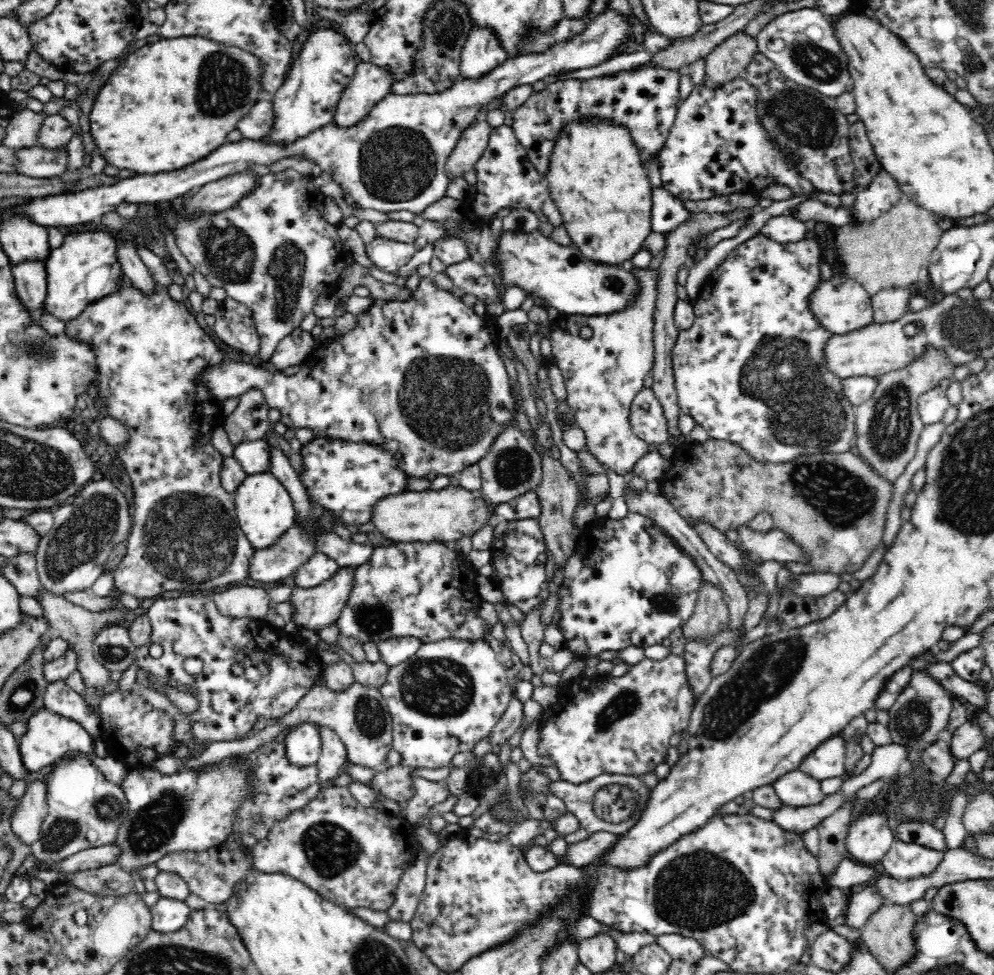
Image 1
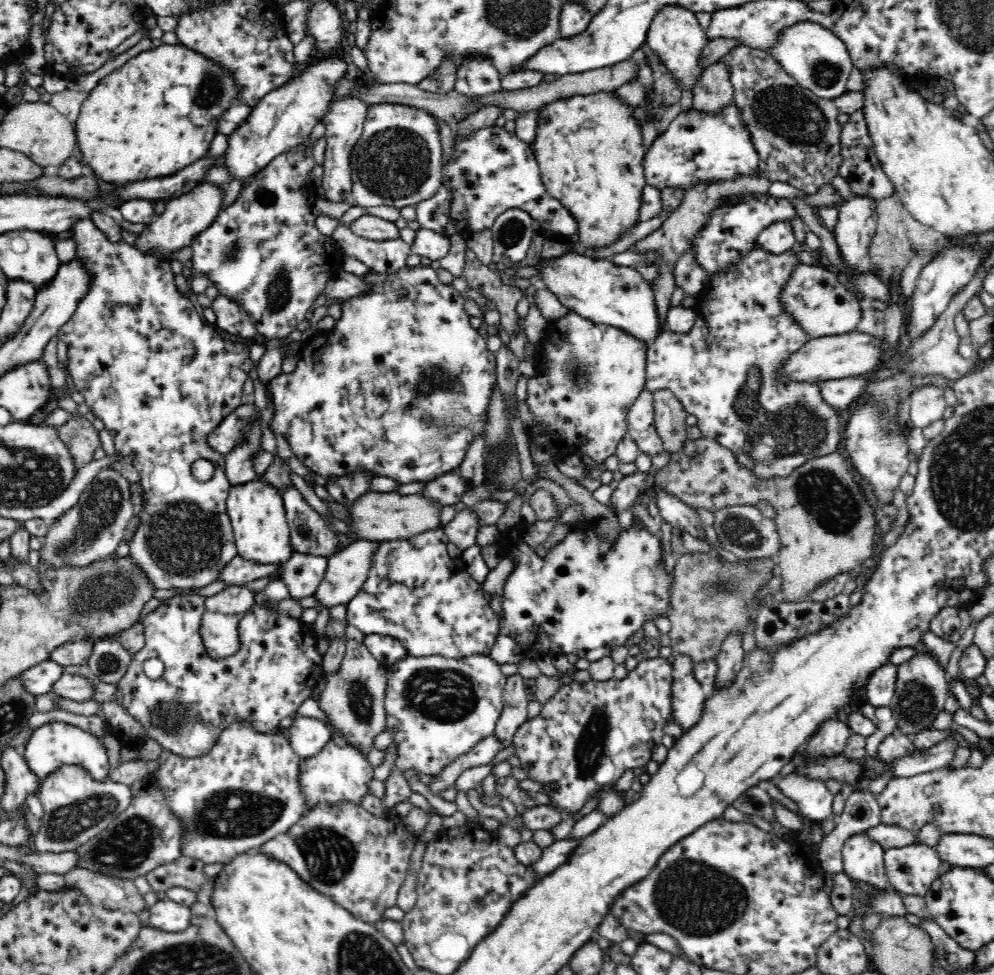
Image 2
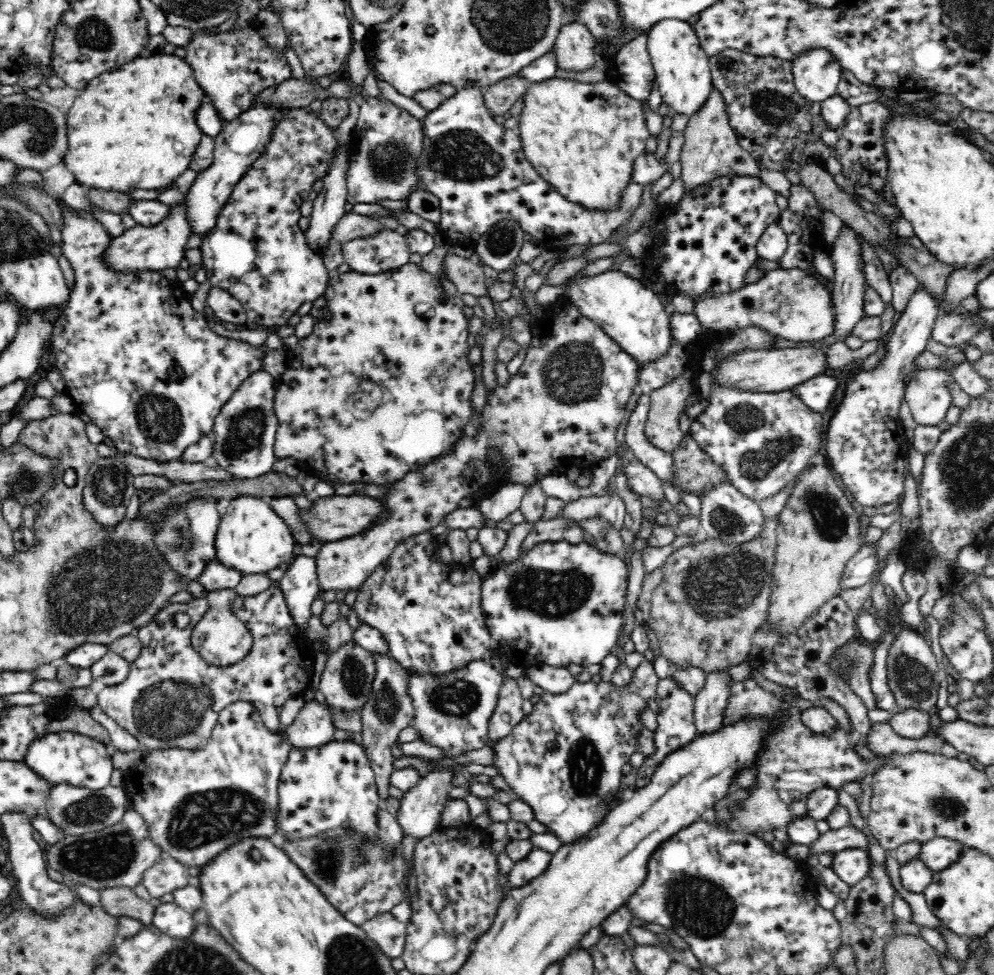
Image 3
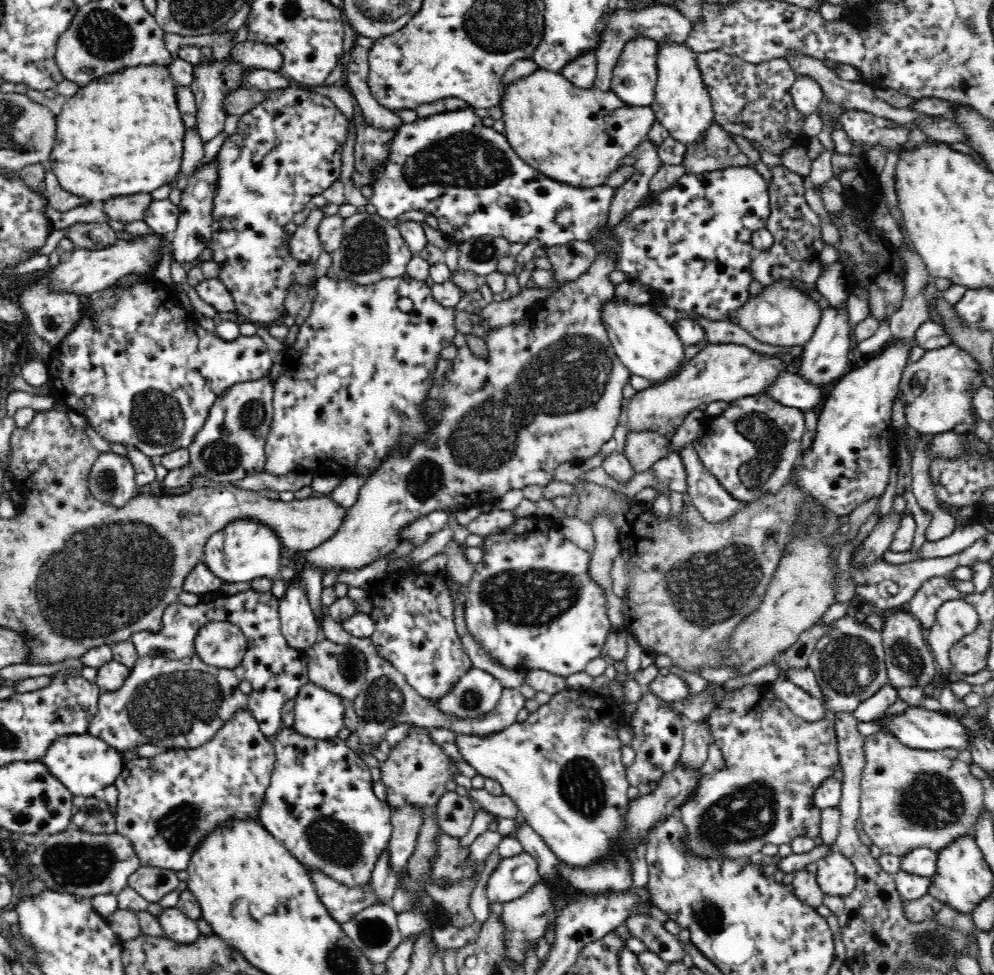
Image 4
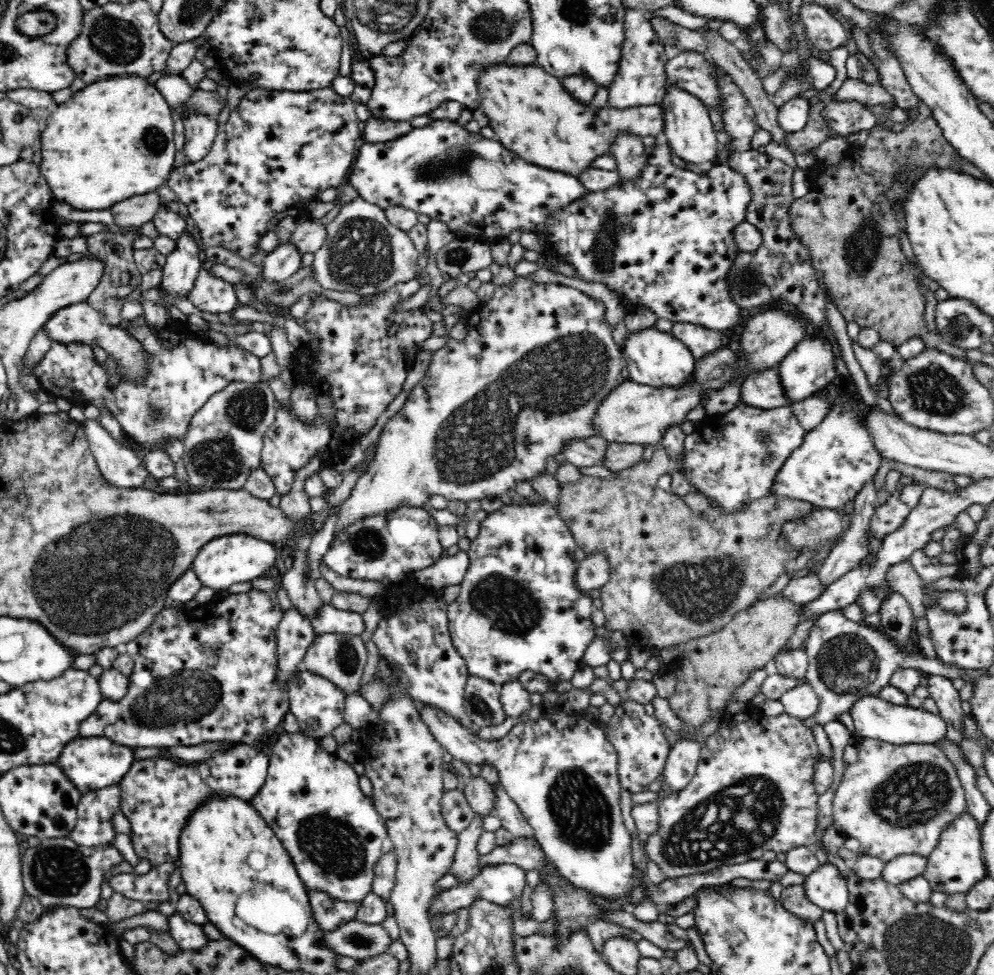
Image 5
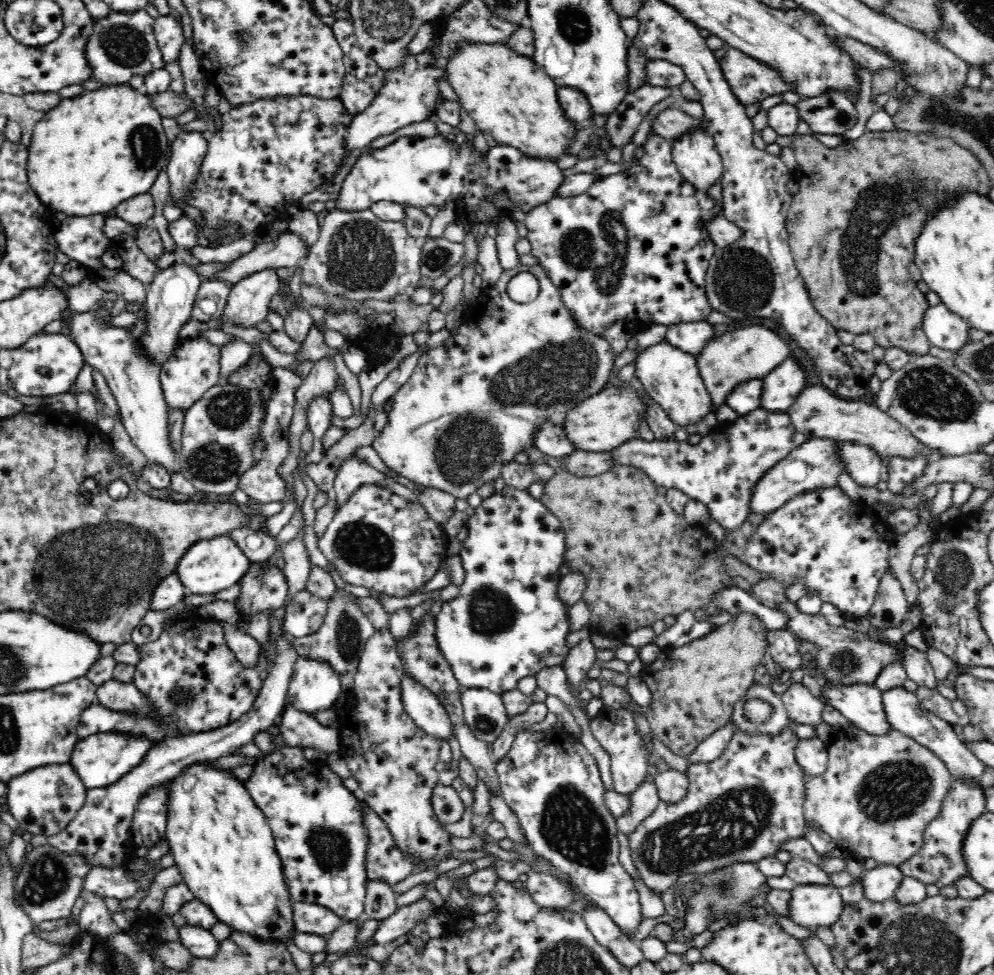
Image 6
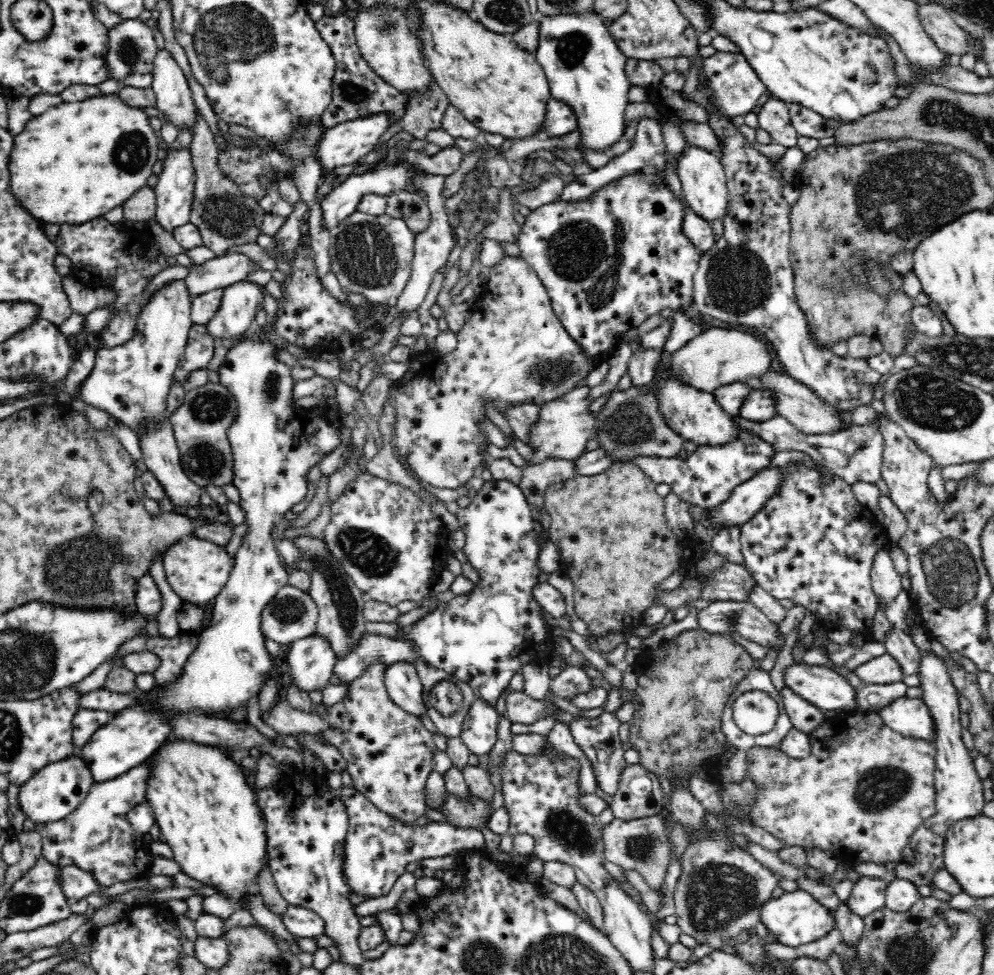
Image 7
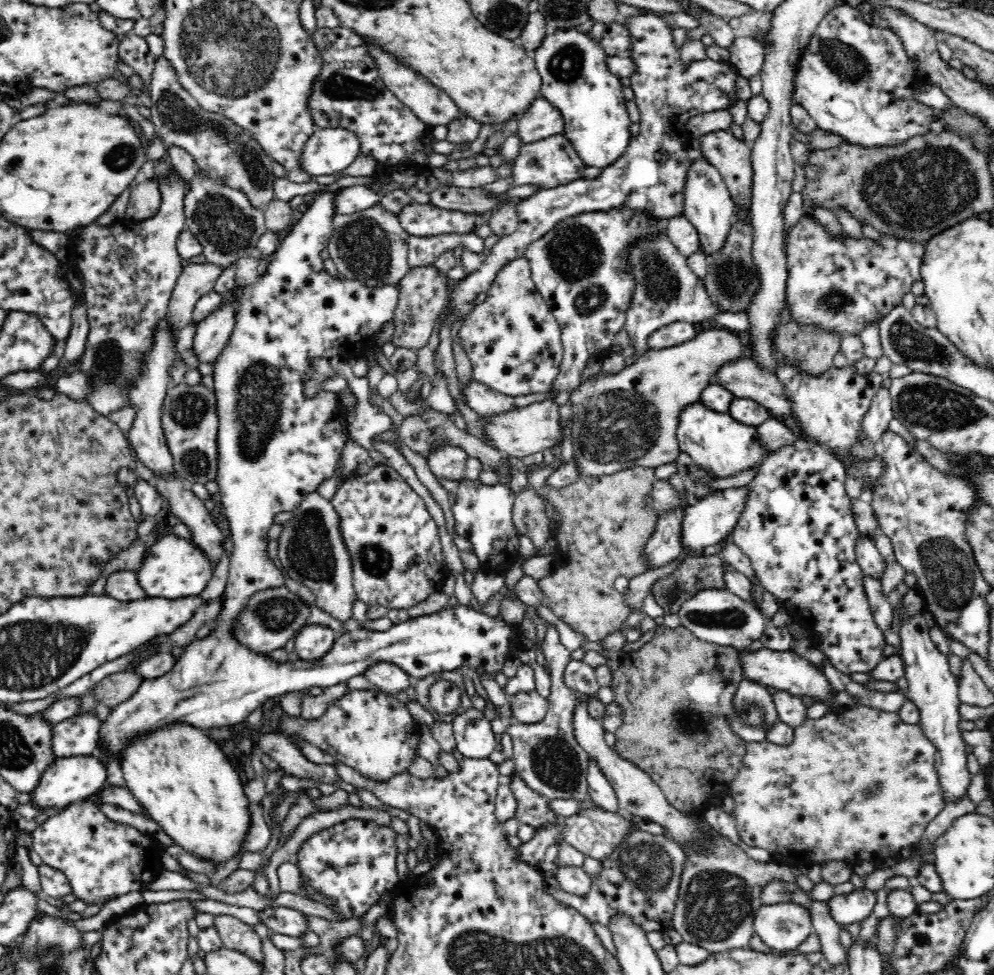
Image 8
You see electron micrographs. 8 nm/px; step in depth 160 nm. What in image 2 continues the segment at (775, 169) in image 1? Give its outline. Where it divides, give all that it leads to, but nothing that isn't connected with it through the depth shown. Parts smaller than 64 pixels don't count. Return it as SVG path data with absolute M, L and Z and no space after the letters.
M732 104L715 115L691 108L687 113L681 112L664 133L657 135L647 147L642 166L648 186L660 190L666 187L684 190L698 183L699 179L717 182L753 174L758 168L758 153L736 105Z

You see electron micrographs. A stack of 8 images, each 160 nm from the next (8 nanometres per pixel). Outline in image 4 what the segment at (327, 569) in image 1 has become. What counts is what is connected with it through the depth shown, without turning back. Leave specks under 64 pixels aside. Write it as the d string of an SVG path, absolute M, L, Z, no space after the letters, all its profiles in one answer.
M290 585L286 589L286 594L279 601L279 619L280 630L286 639L286 643L303 654L321 639L316 616L308 600L308 595L306 595L306 591L302 587Z

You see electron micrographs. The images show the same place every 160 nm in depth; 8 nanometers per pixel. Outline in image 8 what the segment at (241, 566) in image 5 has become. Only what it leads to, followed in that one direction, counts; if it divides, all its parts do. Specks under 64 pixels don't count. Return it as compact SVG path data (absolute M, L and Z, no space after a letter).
M168 534L156 538L146 548L141 564L134 573L146 596L174 599L200 594L212 578L212 567L202 551L198 551L198 547L194 547L187 539Z

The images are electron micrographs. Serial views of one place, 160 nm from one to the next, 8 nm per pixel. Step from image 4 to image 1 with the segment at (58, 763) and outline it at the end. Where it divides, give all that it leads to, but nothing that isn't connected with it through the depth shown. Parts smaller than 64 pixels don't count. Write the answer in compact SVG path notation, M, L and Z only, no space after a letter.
M40 710L28 720L28 732L21 736L20 754L22 762L29 773L36 772L44 766L54 766L58 760L74 752L74 756L88 756L95 754L94 738L80 725L68 718L63 718L59 714L54 714L48 710Z

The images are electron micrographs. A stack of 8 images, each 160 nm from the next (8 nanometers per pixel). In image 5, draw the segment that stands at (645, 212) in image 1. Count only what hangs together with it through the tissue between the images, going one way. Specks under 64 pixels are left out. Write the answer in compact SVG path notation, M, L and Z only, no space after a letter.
M498 64L486 66L480 70L476 78L478 87L478 109L488 118L488 126L498 136L498 143L502 143L508 150L515 152L526 162L534 163L550 170L561 170L564 173L578 177L584 168L590 168L592 160L608 154L610 140L618 132L631 132L636 136L662 137L665 127L665 114L661 105L650 104L625 109L601 108L594 109L592 105L584 105L564 89L562 81L555 75L548 74L536 64Z

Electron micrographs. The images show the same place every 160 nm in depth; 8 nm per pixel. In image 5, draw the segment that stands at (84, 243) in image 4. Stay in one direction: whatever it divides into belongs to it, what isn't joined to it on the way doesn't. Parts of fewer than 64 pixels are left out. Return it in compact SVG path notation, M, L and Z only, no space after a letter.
M151 221L140 228L130 228L123 235L106 231L87 237L88 252L103 262L102 269L104 269L104 274L102 274L98 286L90 292L90 296L88 296L86 301L95 310L100 311L104 316L105 322L109 325L118 325L122 321L120 311L123 308L122 306L124 306L124 302L131 298L132 290L137 288L142 282L142 276L136 269L136 262L134 262L133 257L133 243L141 236L146 236L154 241L161 234L157 231L154 222Z

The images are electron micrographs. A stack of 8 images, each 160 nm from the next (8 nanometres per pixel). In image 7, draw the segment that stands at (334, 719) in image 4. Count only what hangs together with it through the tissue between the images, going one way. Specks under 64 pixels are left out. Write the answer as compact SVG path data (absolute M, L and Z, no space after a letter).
M316 634L292 643L286 665L294 685L309 693L322 691L330 683L336 658L328 639Z

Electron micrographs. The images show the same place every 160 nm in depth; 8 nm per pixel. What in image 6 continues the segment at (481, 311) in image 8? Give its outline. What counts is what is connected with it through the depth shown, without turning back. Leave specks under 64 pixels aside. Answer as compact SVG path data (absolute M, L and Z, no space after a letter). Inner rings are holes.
M519 264L514 266L514 268L510 268L510 270L504 270L500 278L492 286L482 288L477 299L466 308L463 323L450 335L444 345L419 356L408 380L391 396L393 401L392 410L387 416L387 423L384 429L374 439L372 446L382 461L386 463L386 466L392 468L394 472L398 472L400 476L408 478L410 482L421 486L432 486L446 491L456 498L465 499L468 494L477 492L479 486L492 482L496 476L500 476L502 466L514 461L515 454L522 453L524 448L532 446L532 443L530 443L532 439L530 438L532 438L532 434L534 434L538 424L542 424L546 420L553 422L555 425L562 424L566 420L566 410L570 410L570 406L576 406L578 402L582 402L582 399L600 392L603 389L604 382L608 380L608 376L612 372L614 360L610 343L604 336L600 337L600 335L586 333L586 331L575 324L573 315L566 309L566 305L562 304L560 289L550 281L546 271L540 265L528 266ZM519 272L530 272L538 281L538 294L532 302L524 302L524 304L514 302L507 293L508 282Z

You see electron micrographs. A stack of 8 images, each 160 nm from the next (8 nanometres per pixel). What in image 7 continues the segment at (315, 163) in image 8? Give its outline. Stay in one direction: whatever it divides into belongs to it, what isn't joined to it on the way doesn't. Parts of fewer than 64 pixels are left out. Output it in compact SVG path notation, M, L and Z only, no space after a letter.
M374 115L325 128L316 146L315 152L318 163L320 163L324 174L326 175L331 170L340 168L340 166L358 163L363 156L366 156L366 154L376 146L378 138L380 138L390 126L390 116Z

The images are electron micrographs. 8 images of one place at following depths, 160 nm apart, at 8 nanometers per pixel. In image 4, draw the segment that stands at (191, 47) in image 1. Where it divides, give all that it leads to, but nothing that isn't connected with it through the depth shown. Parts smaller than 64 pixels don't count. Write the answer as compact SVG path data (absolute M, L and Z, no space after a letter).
M135 66L97 78L86 86L80 87L72 98L67 98L61 106L60 112L55 115L56 134L54 134L54 146L52 146L50 156L48 156L48 164L53 174L57 177L61 189L68 194L83 198L84 202L98 205L100 202L104 204L112 200L112 198L116 198L116 196L126 197L141 193L151 194L165 184L176 182L181 174L180 162L182 162L182 140L184 140L185 126L180 118L180 111L176 104L174 85L178 84L170 78L170 75L167 75L167 70L163 66Z

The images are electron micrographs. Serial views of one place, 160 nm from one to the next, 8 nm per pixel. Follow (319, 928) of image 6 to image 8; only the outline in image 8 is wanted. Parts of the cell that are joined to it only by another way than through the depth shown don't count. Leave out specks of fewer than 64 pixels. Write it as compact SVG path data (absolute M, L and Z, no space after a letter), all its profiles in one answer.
M268 906L258 910L259 922L265 924L275 934L302 937L308 932L305 914L289 907Z

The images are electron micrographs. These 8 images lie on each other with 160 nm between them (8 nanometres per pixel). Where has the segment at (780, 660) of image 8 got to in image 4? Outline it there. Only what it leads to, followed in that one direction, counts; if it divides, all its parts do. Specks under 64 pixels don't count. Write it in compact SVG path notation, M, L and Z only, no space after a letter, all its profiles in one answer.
M909 707L902 714L893 716L884 712L875 722L880 726L880 732L894 736L902 745L918 750L942 750L944 748L966 749L969 744L969 734L957 720L940 711L932 711L923 707Z

